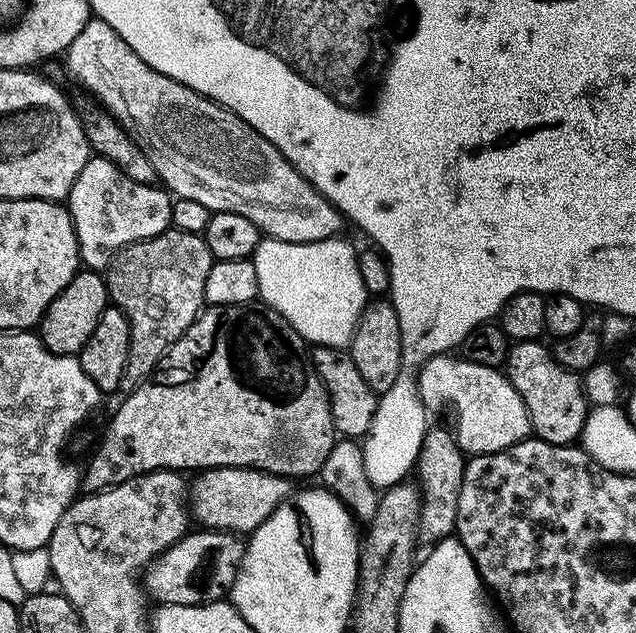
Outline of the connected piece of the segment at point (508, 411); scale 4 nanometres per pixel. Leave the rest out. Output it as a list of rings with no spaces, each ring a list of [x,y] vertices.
[[[441,354],[432,356],[421,366],[418,373],[418,383],[420,396],[425,402],[432,402],[432,400],[468,400],[468,448],[466,444],[466,452],[469,457],[481,456],[487,452],[500,452],[520,440],[529,439],[532,424],[528,420],[526,406],[522,402],[518,390],[514,390],[512,381],[500,368],[475,364],[456,354]]]

